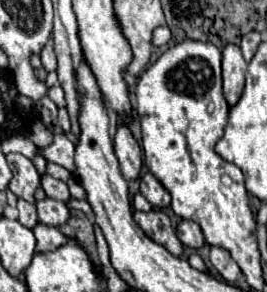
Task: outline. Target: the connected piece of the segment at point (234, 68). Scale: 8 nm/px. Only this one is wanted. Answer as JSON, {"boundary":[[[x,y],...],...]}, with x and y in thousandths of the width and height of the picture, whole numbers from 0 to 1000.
{"boundary":[[[888,154],[835,168],[835,318],[858,360],[880,360],[910,318],[925,216]]]}

